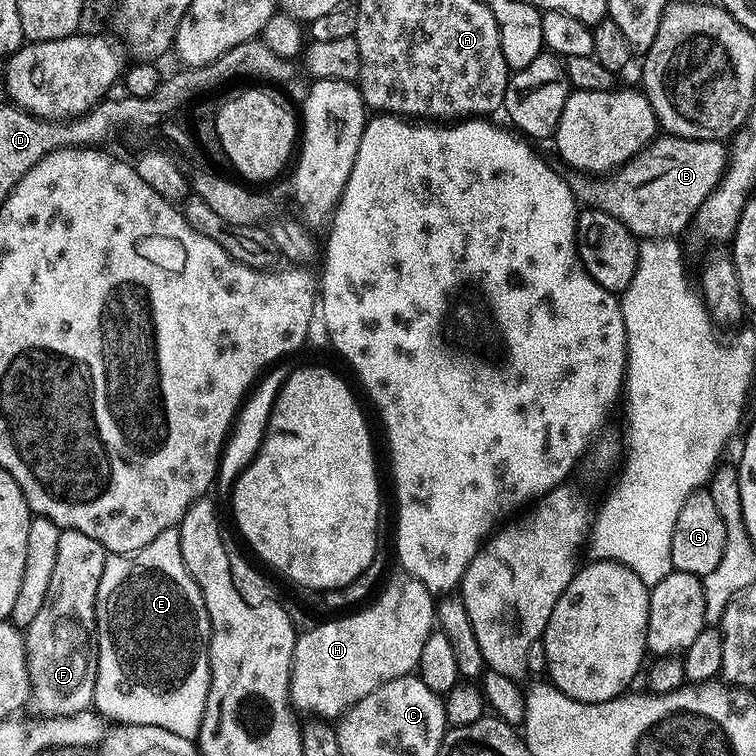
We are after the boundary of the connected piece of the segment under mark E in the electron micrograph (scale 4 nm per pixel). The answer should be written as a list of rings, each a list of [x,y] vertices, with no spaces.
[[[176,528],[162,530],[162,534],[158,534],[158,538],[154,538],[154,542],[150,542],[142,550],[133,552],[130,556],[109,555],[106,566],[102,570],[102,582],[98,582],[98,594],[96,595],[96,631],[94,633],[96,646],[96,699],[94,708],[100,716],[107,718],[109,721],[111,721],[110,719],[118,720],[114,722],[119,722],[124,726],[133,724],[158,726],[162,730],[170,730],[187,740],[199,737],[202,718],[206,710],[206,698],[212,685],[212,671],[210,670],[210,662],[206,662],[206,664],[184,664],[184,660],[180,660],[180,658],[184,658],[184,654],[180,652],[180,648],[184,646],[182,644],[182,640],[184,640],[182,638],[182,628],[184,628],[184,618],[182,616],[194,616],[194,618],[202,616],[202,618],[206,618],[208,611],[206,610],[203,592],[194,582],[194,578],[189,575],[188,567],[184,565],[182,550],[180,549],[180,534]]]

